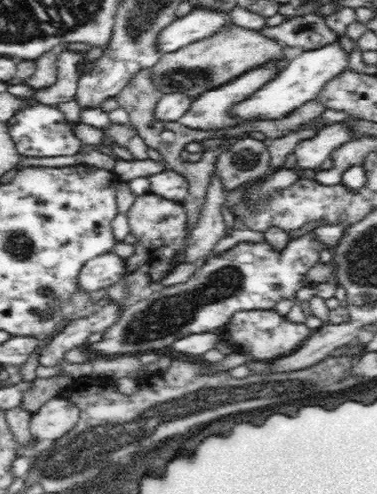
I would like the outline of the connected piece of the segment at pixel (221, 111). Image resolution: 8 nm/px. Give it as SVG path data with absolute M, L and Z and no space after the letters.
M282 61L264 63L262 67L254 67L246 71L246 73L236 76L223 86L201 93L193 99L190 110L183 117L180 117L177 122L183 126L190 127L190 129L204 129L204 131L220 131L220 129L226 129L230 125L236 125L238 121L234 121L228 115L228 107L236 105L236 103L248 99L252 93L256 93L264 83L268 83L270 79L274 79L278 75L282 65Z

